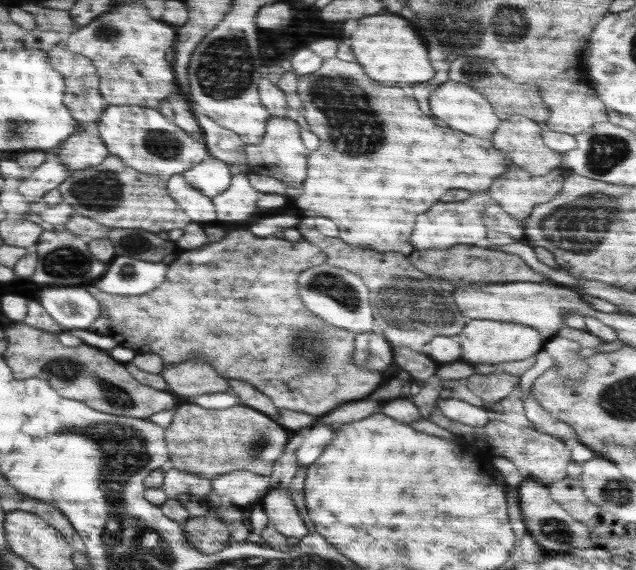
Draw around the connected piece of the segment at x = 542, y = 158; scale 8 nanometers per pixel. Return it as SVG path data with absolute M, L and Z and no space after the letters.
M523 115L505 119L493 133L493 145L513 163L535 175L545 175L559 165L560 153L548 148L541 139L542 124L533 123Z

